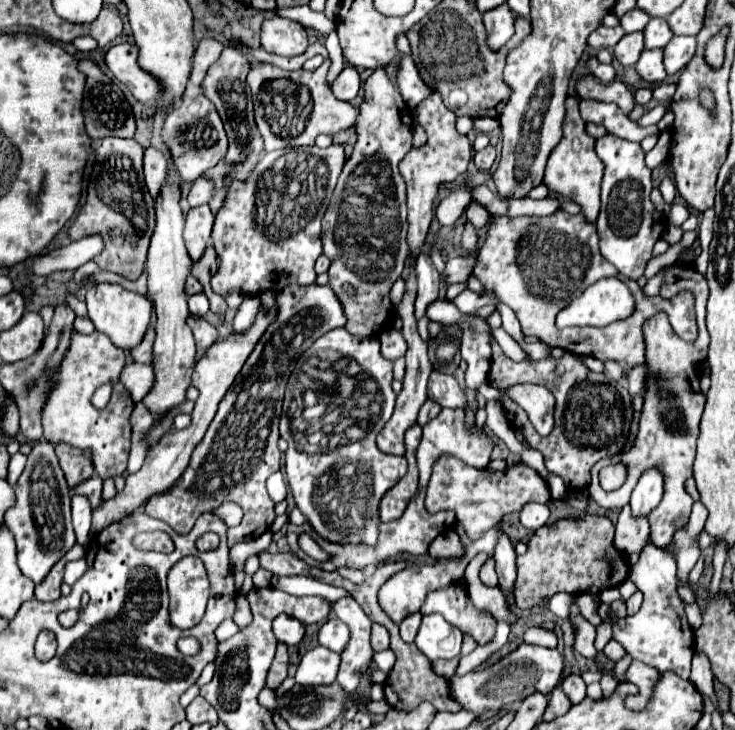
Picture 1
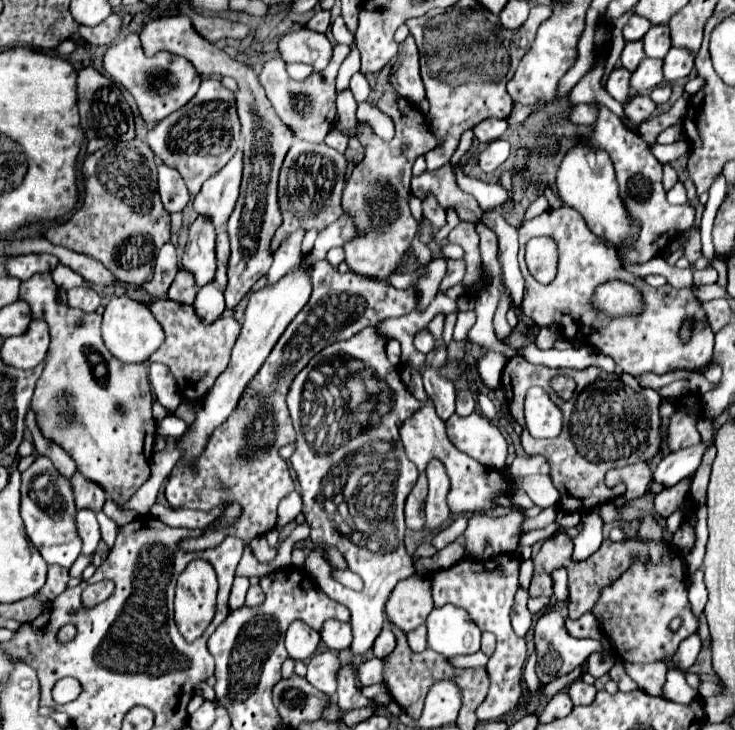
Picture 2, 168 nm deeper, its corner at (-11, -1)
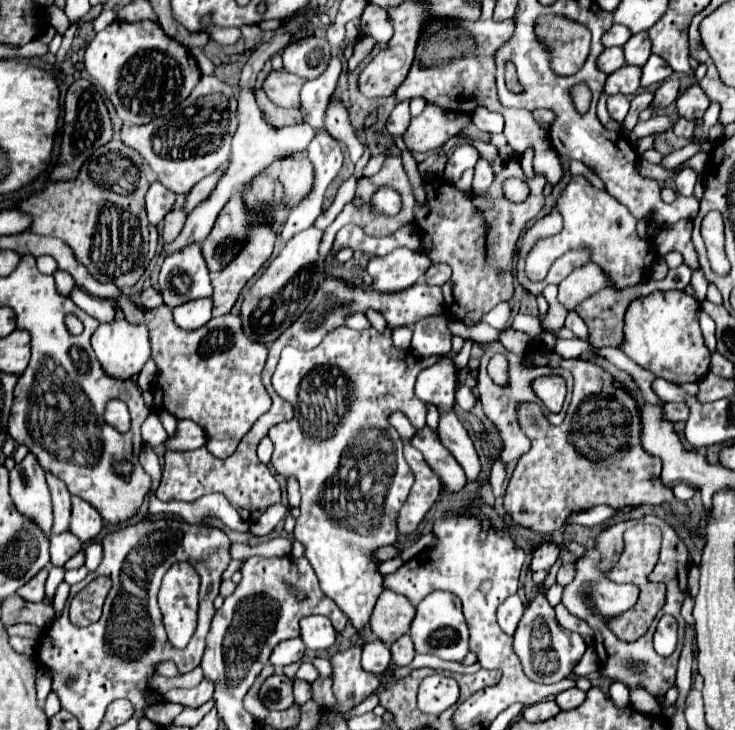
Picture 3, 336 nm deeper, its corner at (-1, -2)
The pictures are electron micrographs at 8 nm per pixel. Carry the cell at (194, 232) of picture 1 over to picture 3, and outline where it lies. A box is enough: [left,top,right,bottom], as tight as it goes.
[159,243,213,307]

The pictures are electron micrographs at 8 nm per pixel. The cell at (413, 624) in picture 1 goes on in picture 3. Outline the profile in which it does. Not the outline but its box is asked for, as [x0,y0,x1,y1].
[391,635,415,667]

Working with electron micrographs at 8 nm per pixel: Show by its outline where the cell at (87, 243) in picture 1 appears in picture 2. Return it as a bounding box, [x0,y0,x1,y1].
[5,254,59,280]

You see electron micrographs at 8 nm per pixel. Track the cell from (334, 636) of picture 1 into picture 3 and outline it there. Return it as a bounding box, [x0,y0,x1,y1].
[301,615,337,651]

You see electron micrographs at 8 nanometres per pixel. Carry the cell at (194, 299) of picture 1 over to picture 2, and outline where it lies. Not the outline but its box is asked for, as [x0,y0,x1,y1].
[193,284,225,324]

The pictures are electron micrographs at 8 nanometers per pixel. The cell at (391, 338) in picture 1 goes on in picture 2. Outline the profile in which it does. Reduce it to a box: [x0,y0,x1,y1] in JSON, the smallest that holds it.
[415,328,435,354]

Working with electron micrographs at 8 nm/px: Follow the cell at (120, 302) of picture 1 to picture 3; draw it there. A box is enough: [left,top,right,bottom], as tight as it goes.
[91,319,151,379]

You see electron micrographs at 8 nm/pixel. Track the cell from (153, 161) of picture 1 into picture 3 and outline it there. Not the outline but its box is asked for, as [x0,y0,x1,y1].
[145,181,175,225]

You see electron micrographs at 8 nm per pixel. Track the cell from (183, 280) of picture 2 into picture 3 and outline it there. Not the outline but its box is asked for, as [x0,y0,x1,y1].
[141,287,165,309]

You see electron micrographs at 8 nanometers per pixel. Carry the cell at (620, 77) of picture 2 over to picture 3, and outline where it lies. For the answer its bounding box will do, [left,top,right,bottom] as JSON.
[607,95,629,123]

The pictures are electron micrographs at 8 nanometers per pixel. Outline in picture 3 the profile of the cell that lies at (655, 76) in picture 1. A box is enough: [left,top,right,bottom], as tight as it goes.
[605,65,641,95]

